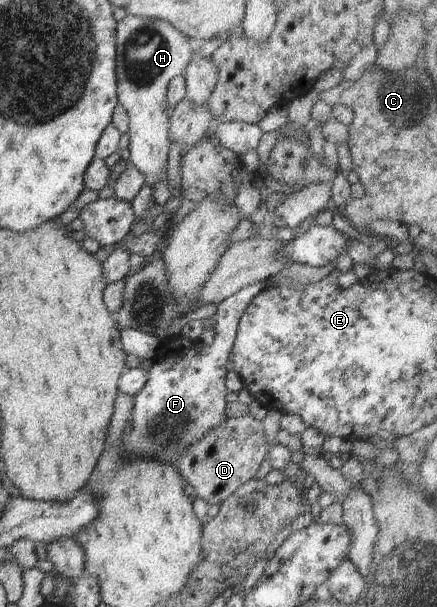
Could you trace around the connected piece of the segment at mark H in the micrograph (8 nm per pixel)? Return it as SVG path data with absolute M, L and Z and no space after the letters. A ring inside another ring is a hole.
M127 16L117 24L116 28L116 60L117 60L117 98L125 108L129 123L129 162L145 176L147 186L157 184L157 180L166 177L167 157L171 140L169 138L166 92L169 82L182 75L193 56L195 43L185 34L177 32L173 24L161 20L145 20L137 16Z

